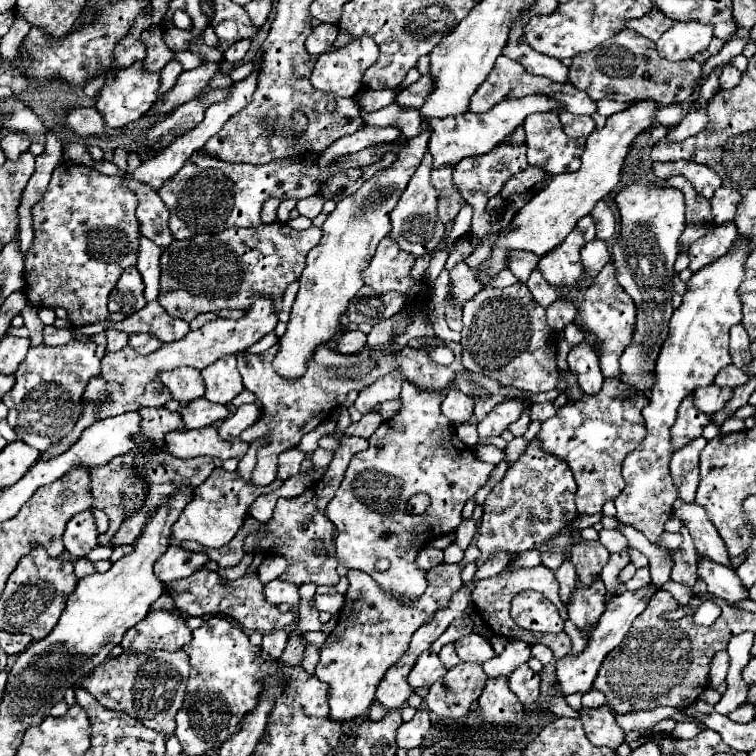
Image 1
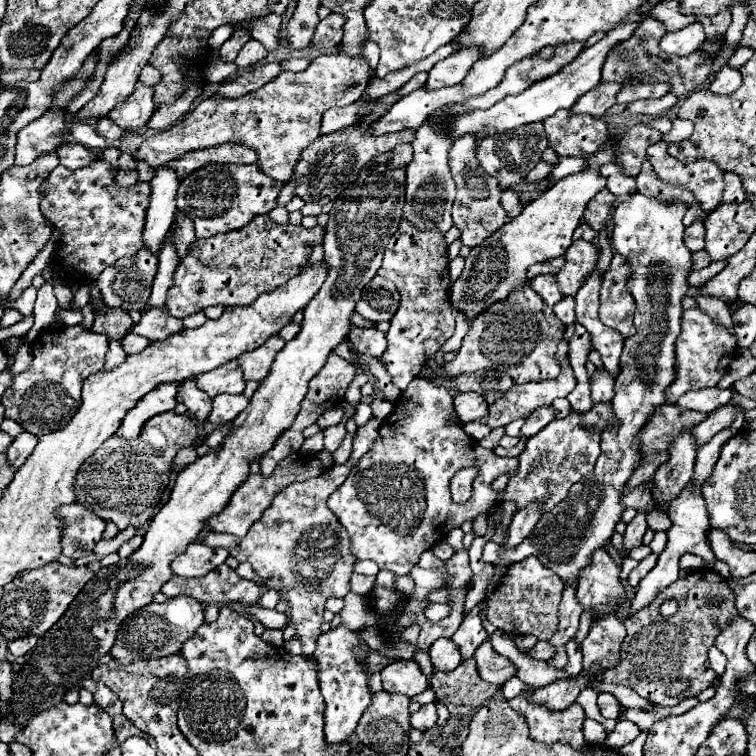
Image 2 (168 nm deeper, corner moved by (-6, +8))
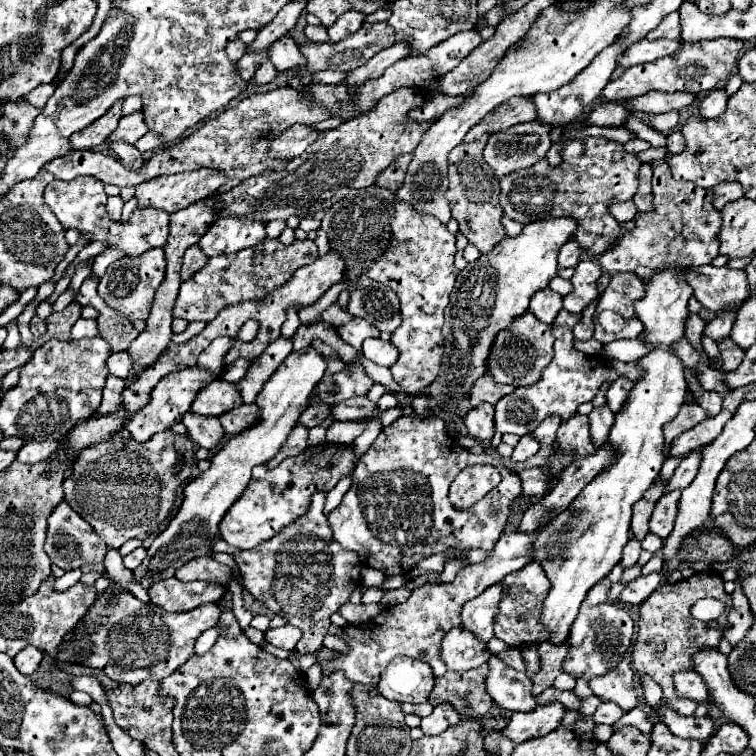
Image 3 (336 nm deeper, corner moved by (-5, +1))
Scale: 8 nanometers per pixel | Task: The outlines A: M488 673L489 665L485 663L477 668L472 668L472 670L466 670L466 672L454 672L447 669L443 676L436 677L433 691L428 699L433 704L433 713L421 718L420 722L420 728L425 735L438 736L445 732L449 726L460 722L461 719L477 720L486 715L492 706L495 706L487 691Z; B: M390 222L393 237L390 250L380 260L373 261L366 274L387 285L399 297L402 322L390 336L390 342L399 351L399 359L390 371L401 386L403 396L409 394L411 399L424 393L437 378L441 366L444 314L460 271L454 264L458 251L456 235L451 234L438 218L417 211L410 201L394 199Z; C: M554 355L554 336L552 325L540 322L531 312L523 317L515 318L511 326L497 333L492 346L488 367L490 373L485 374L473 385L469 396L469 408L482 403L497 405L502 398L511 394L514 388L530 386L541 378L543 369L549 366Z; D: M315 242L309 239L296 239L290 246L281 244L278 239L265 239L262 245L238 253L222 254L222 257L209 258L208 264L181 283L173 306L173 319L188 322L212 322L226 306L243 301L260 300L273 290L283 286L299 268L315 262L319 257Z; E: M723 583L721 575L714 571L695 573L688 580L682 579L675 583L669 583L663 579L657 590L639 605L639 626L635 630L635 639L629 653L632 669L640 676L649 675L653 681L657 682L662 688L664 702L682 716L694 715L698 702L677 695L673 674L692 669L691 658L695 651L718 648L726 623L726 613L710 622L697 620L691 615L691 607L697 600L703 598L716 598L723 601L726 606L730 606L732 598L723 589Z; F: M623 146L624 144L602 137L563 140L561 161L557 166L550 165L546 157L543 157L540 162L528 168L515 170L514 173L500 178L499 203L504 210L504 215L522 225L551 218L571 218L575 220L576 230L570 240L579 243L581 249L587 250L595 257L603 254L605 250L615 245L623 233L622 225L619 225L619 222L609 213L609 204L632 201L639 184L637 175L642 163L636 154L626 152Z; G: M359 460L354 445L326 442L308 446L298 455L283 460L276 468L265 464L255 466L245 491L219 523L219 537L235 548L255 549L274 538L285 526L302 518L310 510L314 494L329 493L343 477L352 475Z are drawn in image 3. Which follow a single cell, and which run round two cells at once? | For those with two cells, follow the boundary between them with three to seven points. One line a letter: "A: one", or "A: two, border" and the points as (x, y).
A: two, border (433, 706), (448, 701), (462, 718)
B: one
C: two, border (490, 372), (490, 375), (497, 382), (509, 383), (514, 387)
D: one
E: one
F: one
G: one

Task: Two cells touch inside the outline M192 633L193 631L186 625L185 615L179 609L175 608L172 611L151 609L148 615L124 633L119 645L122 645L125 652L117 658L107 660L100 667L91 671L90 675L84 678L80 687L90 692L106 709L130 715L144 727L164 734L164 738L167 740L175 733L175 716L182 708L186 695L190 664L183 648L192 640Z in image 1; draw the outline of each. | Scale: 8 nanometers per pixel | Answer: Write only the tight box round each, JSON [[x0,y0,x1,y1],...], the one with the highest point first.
[[119,609,192,654],[80,650,189,740]]

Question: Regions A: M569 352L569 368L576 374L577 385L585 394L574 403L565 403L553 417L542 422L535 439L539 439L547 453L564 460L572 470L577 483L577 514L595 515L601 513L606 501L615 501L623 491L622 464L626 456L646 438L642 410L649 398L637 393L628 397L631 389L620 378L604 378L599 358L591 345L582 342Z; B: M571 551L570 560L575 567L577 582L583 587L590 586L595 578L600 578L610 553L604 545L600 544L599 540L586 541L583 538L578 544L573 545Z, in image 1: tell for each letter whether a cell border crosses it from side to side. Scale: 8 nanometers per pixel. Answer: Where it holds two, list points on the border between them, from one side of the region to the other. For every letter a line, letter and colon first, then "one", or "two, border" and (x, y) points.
A: two, border (605, 378), (598, 392), (584, 394)
B: one

